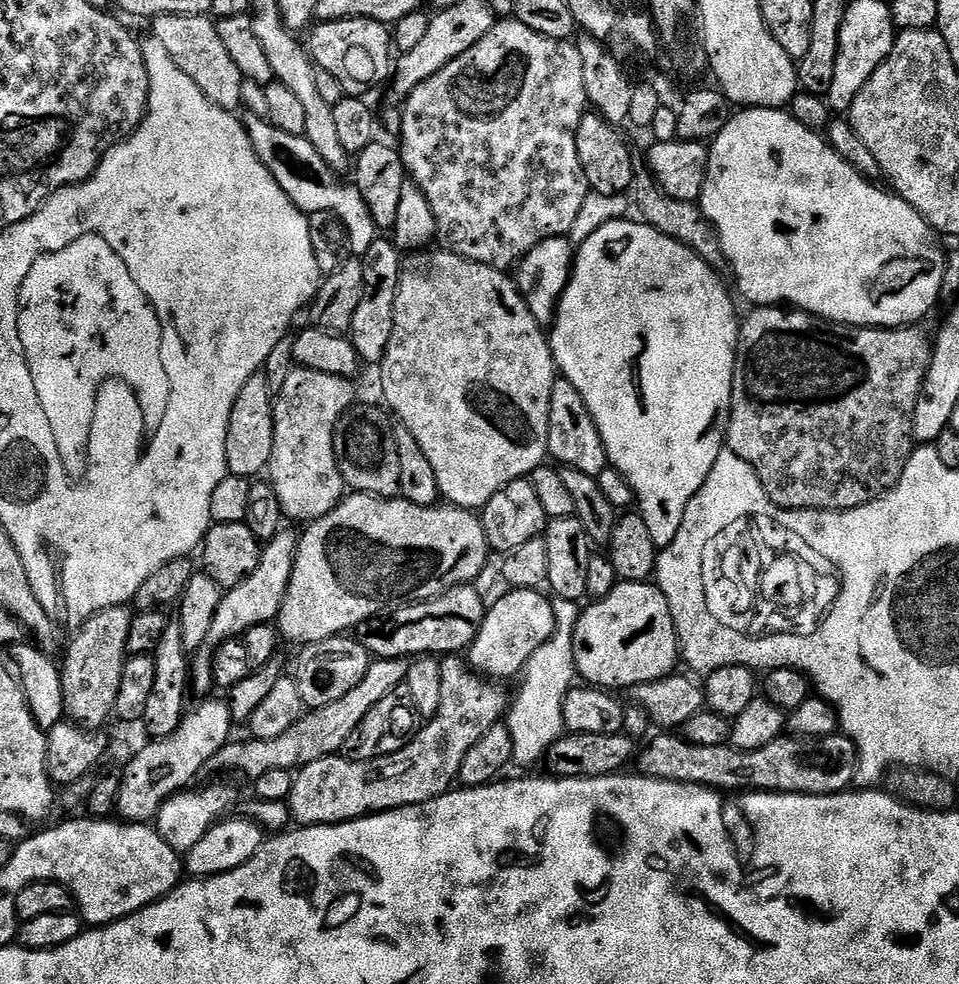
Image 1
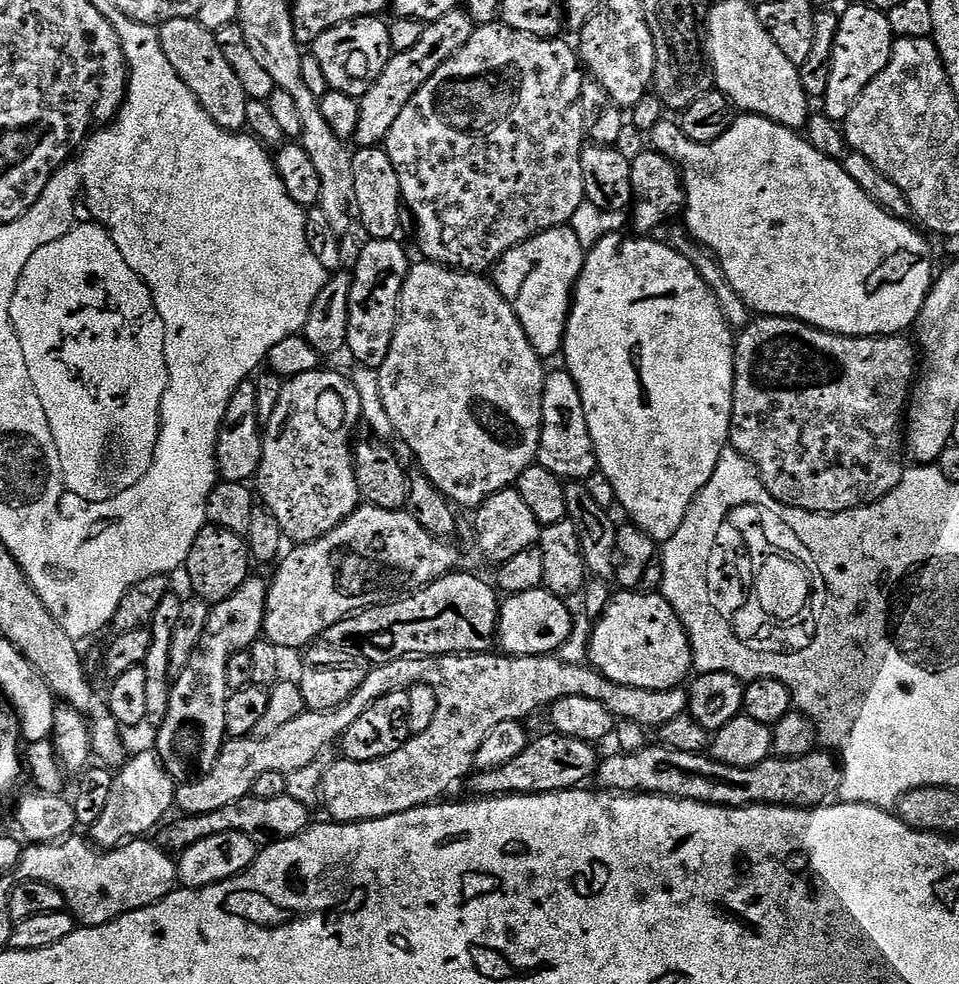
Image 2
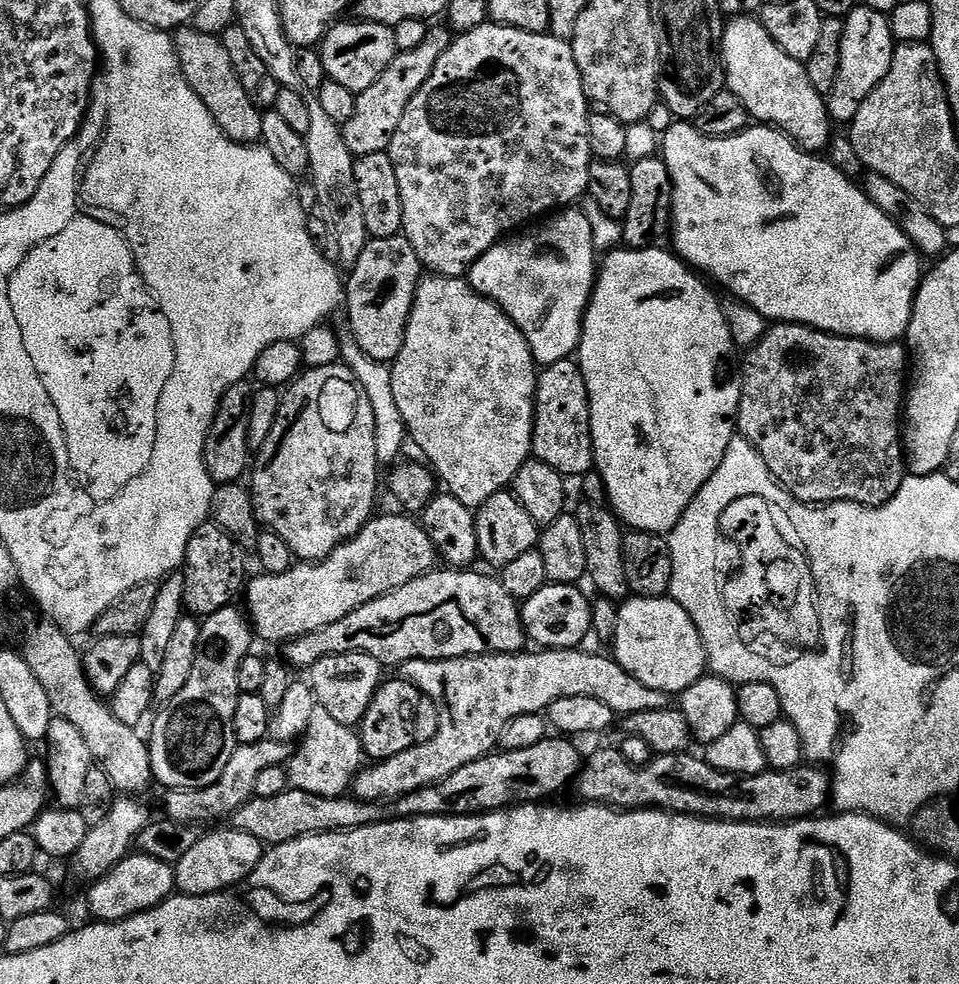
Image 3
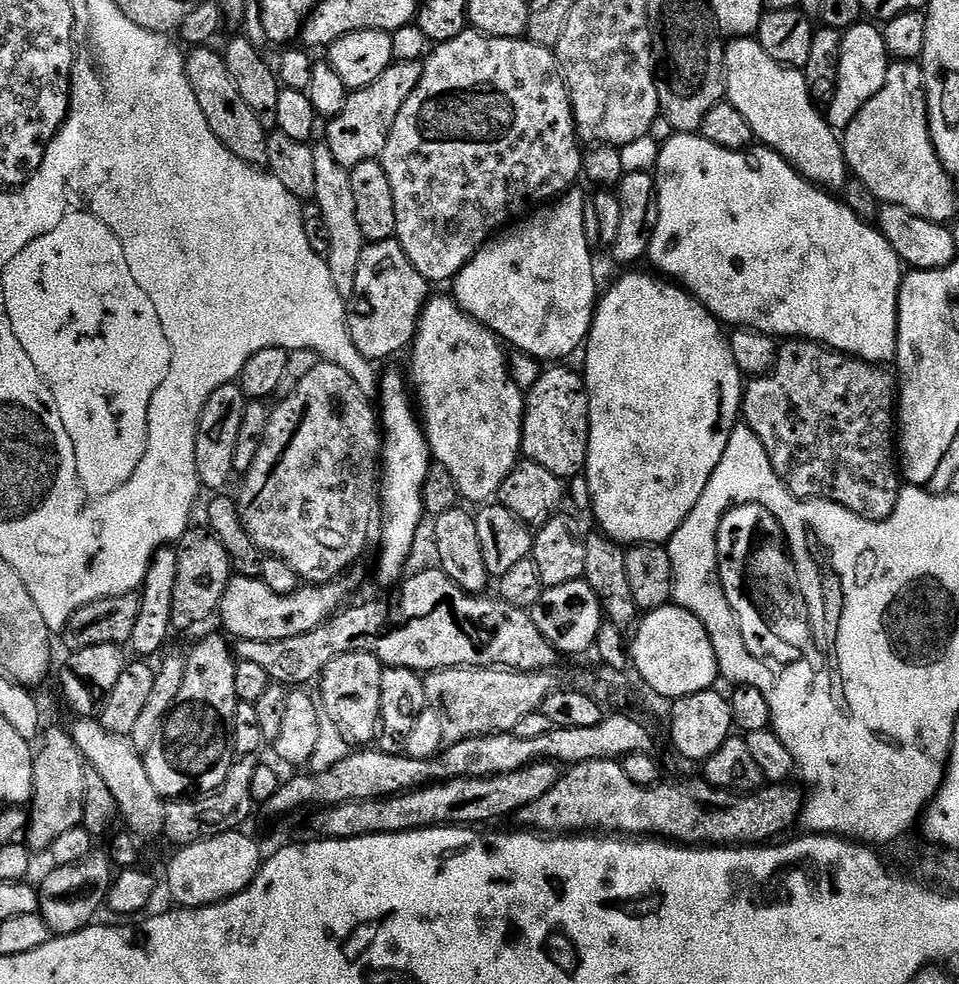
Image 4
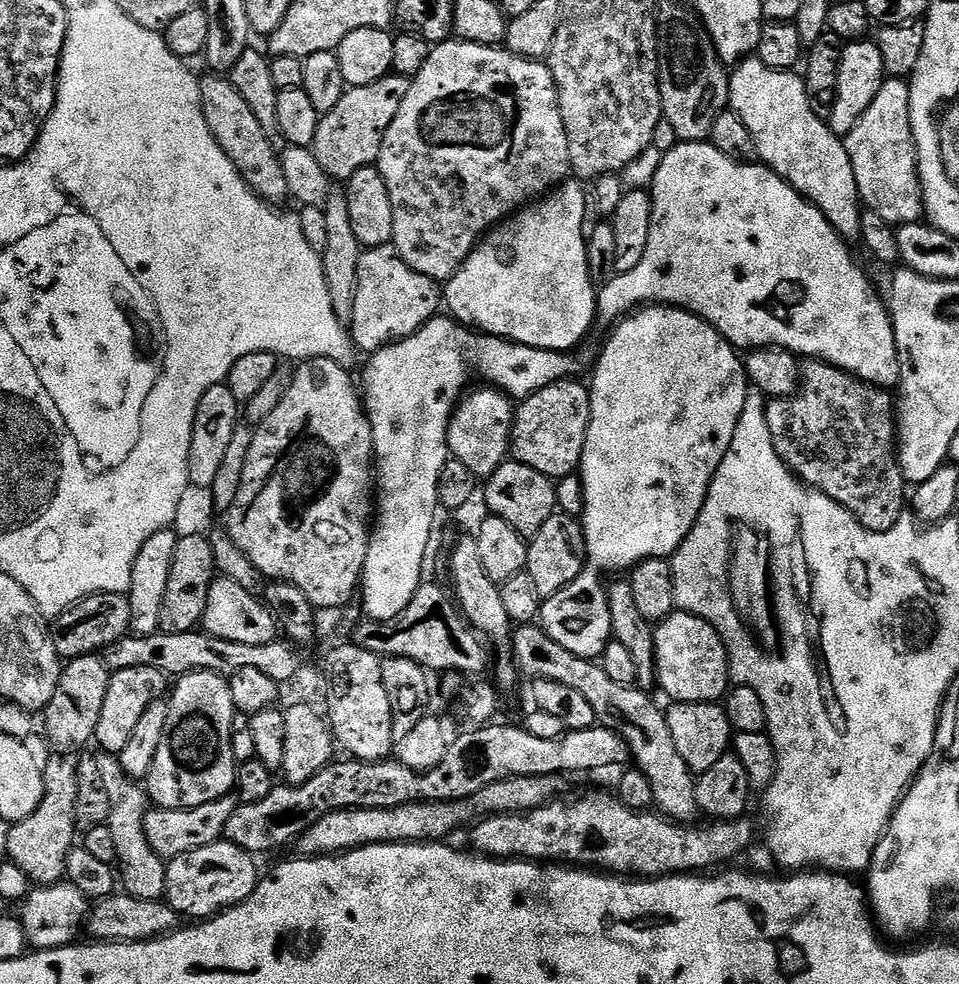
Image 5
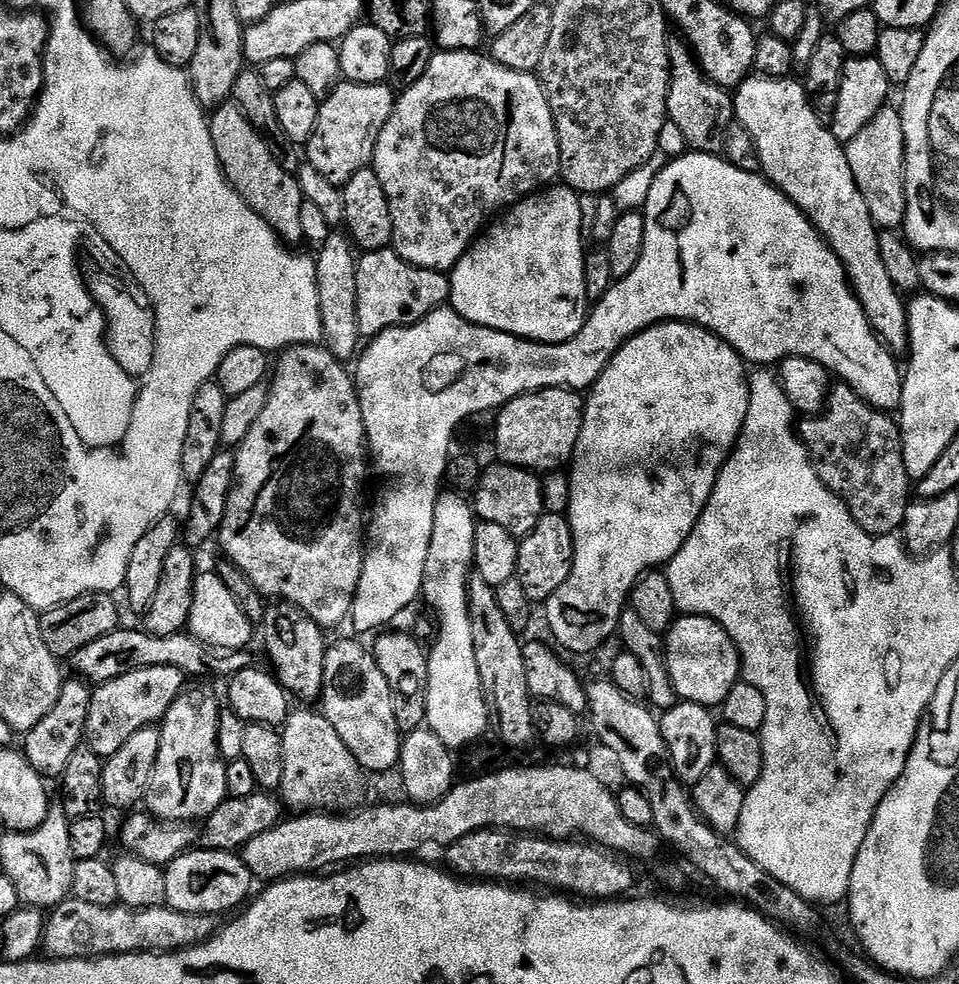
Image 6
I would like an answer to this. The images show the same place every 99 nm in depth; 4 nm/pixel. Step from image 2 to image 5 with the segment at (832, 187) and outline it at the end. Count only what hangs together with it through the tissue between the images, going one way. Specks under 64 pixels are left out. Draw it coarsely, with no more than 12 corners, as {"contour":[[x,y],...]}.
{"contour":[[680,142],[599,289],[900,383],[849,241],[759,162]]}

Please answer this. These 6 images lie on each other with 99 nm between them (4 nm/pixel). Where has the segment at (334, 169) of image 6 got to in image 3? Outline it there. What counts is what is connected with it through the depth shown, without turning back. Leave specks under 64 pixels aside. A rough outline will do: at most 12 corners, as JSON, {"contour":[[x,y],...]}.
{"contour":[[433,27],[357,95],[353,157],[387,152],[414,94],[452,45]]}

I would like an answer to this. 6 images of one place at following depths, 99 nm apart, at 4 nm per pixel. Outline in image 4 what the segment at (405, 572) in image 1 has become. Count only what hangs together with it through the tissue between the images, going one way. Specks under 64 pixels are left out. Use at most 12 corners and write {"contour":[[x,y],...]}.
{"contour":[[233,575],[218,620],[236,640],[306,634],[345,607],[347,579],[283,596]]}

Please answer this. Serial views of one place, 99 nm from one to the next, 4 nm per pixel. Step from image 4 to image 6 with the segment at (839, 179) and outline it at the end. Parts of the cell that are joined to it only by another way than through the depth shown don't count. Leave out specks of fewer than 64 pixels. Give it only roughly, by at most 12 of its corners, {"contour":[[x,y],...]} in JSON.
{"contour":[[803,83],[734,92],[760,172],[832,247],[876,335],[908,310],[845,145]]}

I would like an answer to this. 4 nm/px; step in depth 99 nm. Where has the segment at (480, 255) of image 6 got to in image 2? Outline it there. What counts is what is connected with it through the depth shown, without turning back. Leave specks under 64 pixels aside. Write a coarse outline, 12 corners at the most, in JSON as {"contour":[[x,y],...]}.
{"contour":[[578,234],[531,236],[495,261],[541,358],[561,355],[584,269]]}

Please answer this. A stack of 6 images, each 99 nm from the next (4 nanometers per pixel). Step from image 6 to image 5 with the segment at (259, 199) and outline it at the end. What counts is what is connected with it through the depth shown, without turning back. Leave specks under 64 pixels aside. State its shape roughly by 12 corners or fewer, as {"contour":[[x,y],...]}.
{"contour":[[224,74],[201,75],[202,114],[238,174],[289,199],[277,145]]}

